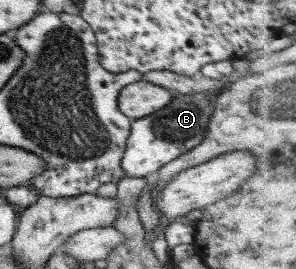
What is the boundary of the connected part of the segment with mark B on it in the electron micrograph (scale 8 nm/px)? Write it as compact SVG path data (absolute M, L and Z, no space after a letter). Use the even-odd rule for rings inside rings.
M203 91L205 97L193 94L180 94L174 97L164 109L160 109L146 117L131 120L131 130L126 144L126 151L120 165L126 177L150 178L150 173L157 172L160 167L170 163L178 156L196 147L206 135L212 117L217 94Z

